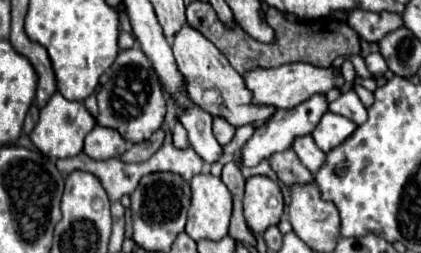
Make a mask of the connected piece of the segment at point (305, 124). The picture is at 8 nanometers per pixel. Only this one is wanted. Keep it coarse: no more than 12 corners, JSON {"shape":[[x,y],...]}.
{"shape":[[326,96],[278,110],[240,150],[258,166],[310,134],[328,110]]}

